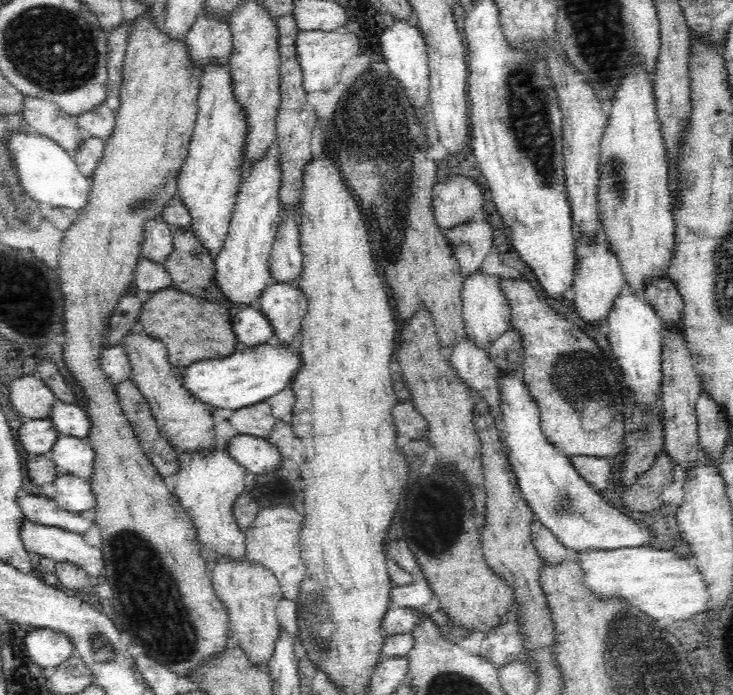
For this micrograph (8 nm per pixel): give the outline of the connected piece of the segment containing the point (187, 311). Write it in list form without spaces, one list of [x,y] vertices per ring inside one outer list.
[[[166,287],[151,293],[140,308],[139,320],[146,332],[168,347],[168,359],[176,367],[187,367],[206,357],[230,356],[240,344],[234,333],[229,306],[208,297],[197,297],[180,289]]]

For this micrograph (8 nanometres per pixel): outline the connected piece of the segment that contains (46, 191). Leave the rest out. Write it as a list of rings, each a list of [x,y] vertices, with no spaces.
[[[31,129],[28,132],[16,133],[8,138],[8,150],[12,155],[13,174],[17,174],[20,186],[40,203],[48,204],[52,209],[67,208],[78,212],[89,202],[92,191],[91,179],[80,172],[78,165],[67,152],[53,140],[46,138]]]

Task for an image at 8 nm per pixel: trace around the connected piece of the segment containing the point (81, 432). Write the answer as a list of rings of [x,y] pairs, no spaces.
[[[60,400],[54,402],[50,419],[58,429],[59,434],[75,436],[81,439],[88,439],[88,434],[92,430],[90,417],[86,408],[78,404],[66,404]]]

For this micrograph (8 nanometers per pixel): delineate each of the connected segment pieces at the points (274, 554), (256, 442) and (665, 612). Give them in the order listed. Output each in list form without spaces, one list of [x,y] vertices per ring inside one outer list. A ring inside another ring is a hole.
[[[272,503],[262,507],[253,524],[245,530],[247,537],[245,557],[255,564],[264,564],[278,578],[283,598],[296,600],[307,567],[301,556],[301,532],[304,511],[292,503]]]
[[[236,434],[227,444],[230,455],[249,473],[271,474],[282,468],[282,451],[267,438]]]
[[[620,548],[618,551],[588,551],[578,552],[578,560],[581,560],[585,568],[586,579],[584,583],[597,593],[597,596],[610,598],[610,596],[623,596],[639,610],[646,610],[654,618],[674,618],[674,620],[688,619],[692,616],[707,612],[712,604],[713,594],[705,582],[705,574],[696,566],[694,557],[686,556],[678,550],[658,550],[658,548]]]

